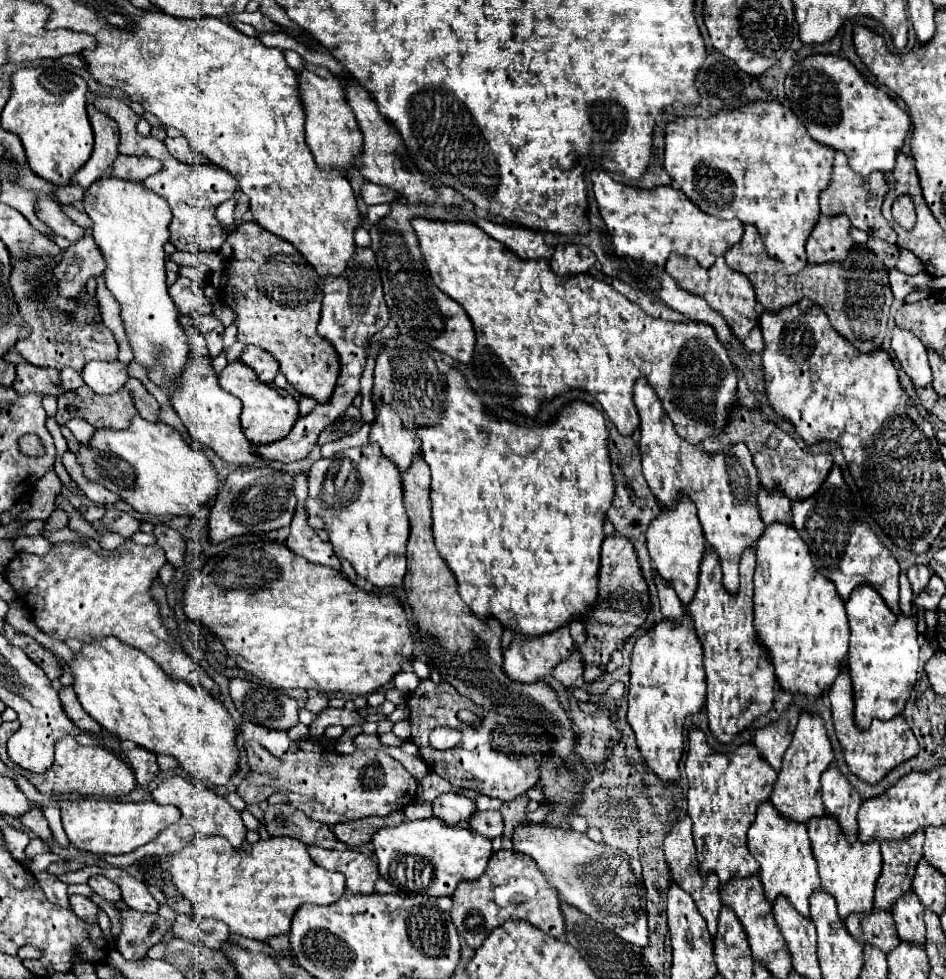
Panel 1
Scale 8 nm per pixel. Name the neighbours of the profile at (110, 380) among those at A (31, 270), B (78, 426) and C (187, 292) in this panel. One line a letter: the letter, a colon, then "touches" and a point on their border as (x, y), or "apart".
A: touches (99, 360)
B: apart
C: apart

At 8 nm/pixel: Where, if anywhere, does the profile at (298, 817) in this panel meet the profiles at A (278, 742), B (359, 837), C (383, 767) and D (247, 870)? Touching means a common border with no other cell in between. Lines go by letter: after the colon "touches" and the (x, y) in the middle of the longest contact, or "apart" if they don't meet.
A: apart
B: touches (333, 834)
C: touches (308, 816)
D: touches (292, 837)

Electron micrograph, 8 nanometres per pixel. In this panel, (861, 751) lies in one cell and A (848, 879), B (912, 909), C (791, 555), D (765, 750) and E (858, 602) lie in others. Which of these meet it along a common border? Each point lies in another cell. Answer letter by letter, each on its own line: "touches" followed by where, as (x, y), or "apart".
A: apart
B: apart
C: touches (835, 680)
D: apart
E: touches (853, 707)

